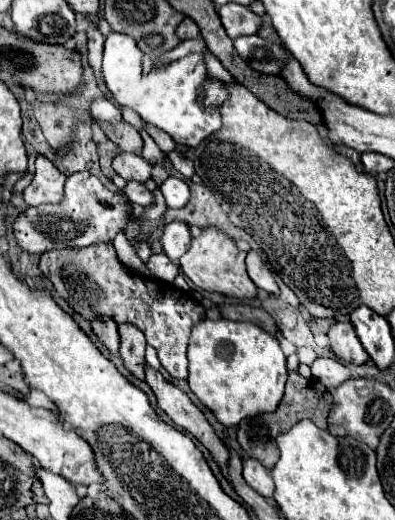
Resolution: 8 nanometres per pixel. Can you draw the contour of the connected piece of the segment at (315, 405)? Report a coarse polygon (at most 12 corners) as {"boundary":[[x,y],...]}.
{"boundary":[[289,372],[275,412],[245,418],[241,448],[267,470],[279,458],[275,438],[309,418],[327,428],[331,392]]}

